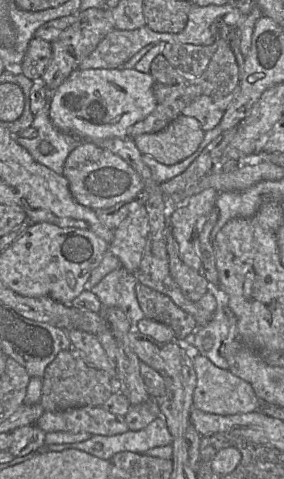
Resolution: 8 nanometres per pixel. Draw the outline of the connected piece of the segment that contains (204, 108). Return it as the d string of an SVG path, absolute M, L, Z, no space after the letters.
M218 26L215 27L216 39L212 45L165 44L162 54L156 56L152 61L149 72L154 80L152 89L156 107L147 117L128 128L127 137L135 138L141 134L161 131L180 114L194 117L198 120L203 131L210 131L219 124L226 108L236 95L236 86L239 85L243 73L244 58L240 52L239 40L234 30L229 29L228 41L226 41L218 35Z

